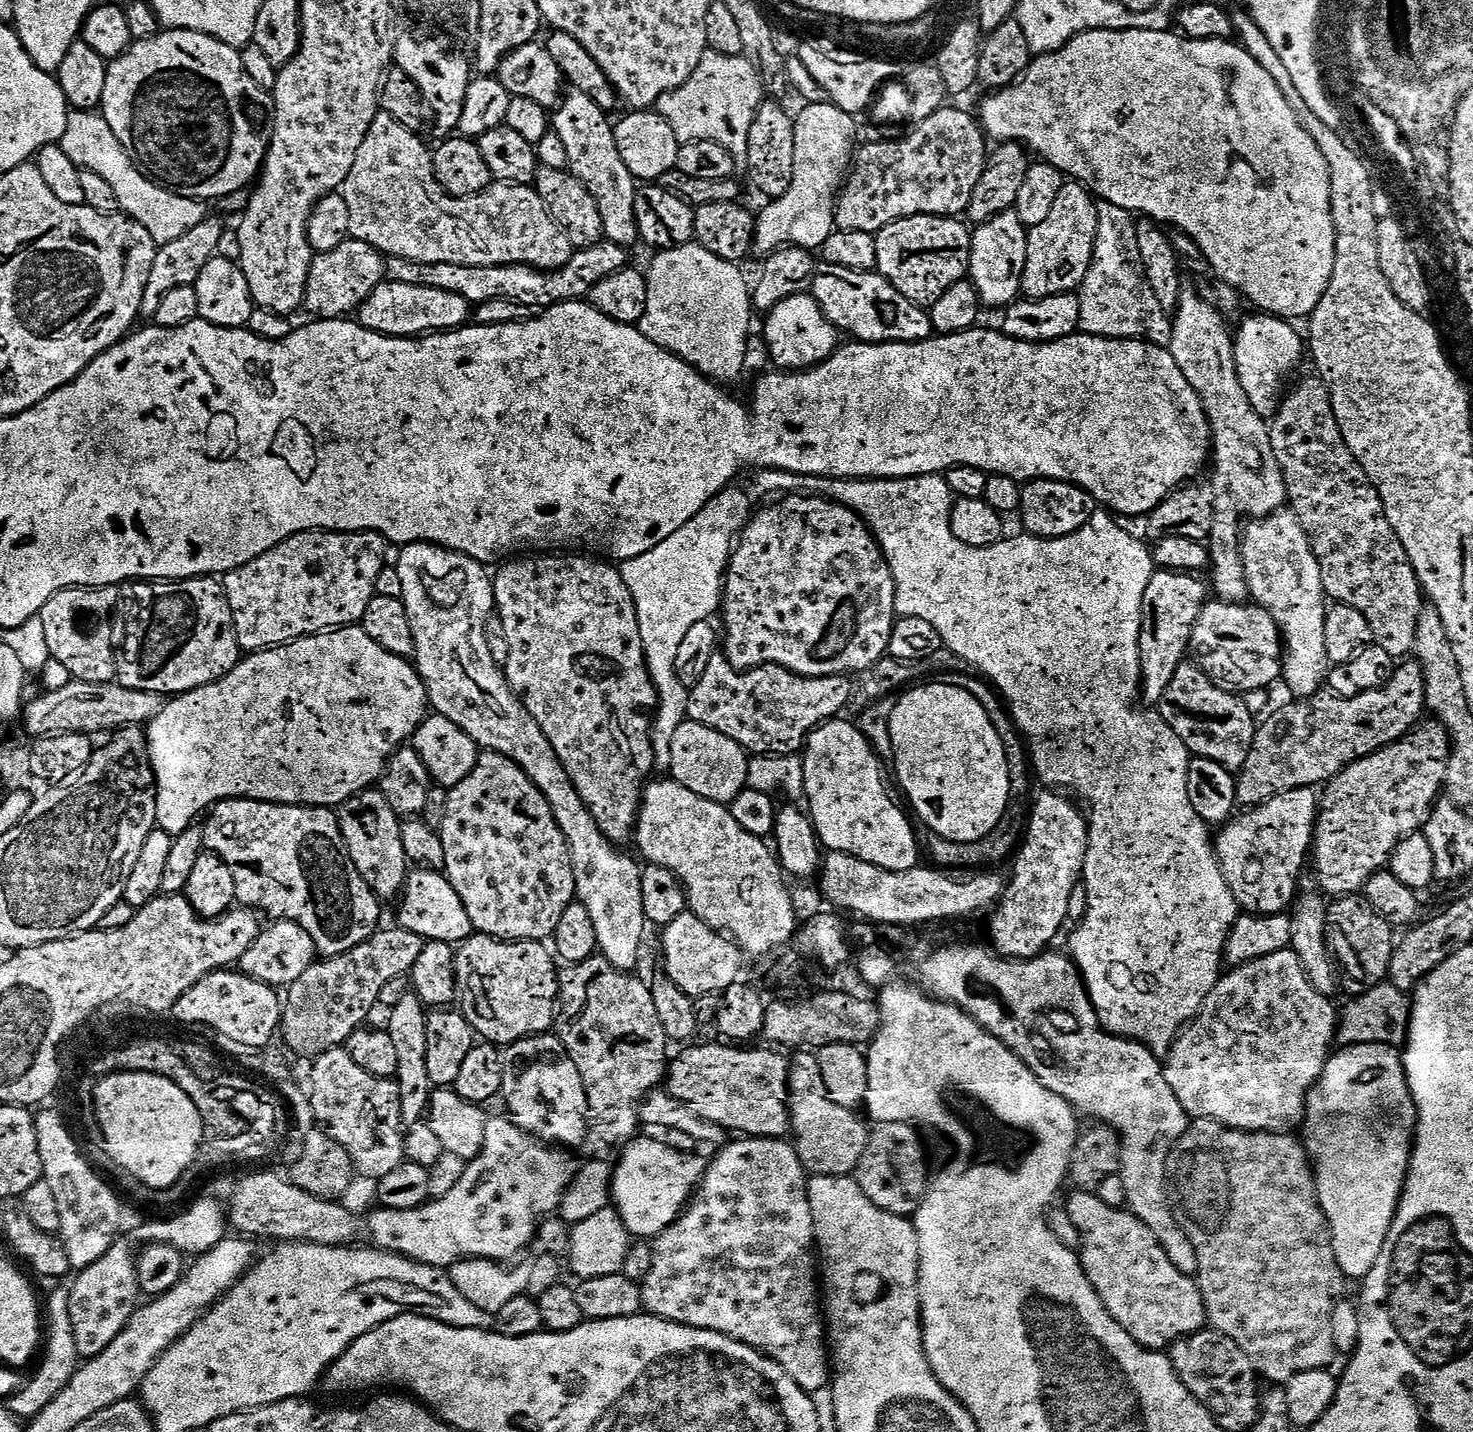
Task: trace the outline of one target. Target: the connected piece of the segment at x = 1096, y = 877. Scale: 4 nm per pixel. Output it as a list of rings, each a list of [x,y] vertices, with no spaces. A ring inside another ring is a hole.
[[[760,470],[755,476],[757,486],[764,492],[819,494],[836,501],[837,504],[853,508],[876,537],[894,574],[897,617],[913,616],[930,622],[930,626],[938,630],[941,645],[953,657],[961,656],[966,663],[977,668],[975,671],[981,677],[990,681],[1002,697],[1012,719],[1016,721],[1017,729],[1026,736],[1033,736],[1032,744],[1030,740],[1030,764],[1040,768],[1040,780],[1044,783],[1041,785],[1056,786],[1056,783],[1060,783],[1061,789],[1069,788],[1064,790],[1069,793],[1077,792],[1082,799],[1088,800],[1089,806],[1092,807],[1092,816],[1090,812],[1088,849],[1082,873],[1082,888],[1088,891],[1088,913],[1085,914],[1084,921],[1077,926],[1076,933],[1069,938],[1067,951],[1079,968],[1084,987],[1096,1008],[1098,1024],[1104,1031],[1145,1044],[1151,1052],[1167,1053],[1182,1029],[1191,1024],[1198,1014],[1202,1002],[1206,1002],[1206,994],[1214,990],[1221,978],[1220,964],[1222,965],[1224,944],[1228,941],[1228,930],[1238,915],[1238,905],[1226,878],[1220,873],[1220,865],[1216,862],[1216,854],[1210,843],[1210,832],[1208,836],[1207,830],[1204,829],[1207,828],[1205,821],[1200,819],[1194,806],[1190,806],[1190,798],[1186,794],[1186,774],[1190,759],[1188,748],[1182,742],[1182,738],[1178,738],[1178,734],[1174,734],[1174,730],[1166,726],[1159,711],[1143,712],[1132,705],[1132,688],[1128,685],[1128,664],[1135,665],[1140,658],[1140,610],[1144,606],[1146,586],[1154,571],[1149,545],[1144,545],[1134,533],[1127,532],[1115,515],[1104,510],[1096,510],[1086,522],[1086,526],[1062,538],[1043,540],[1041,536],[1019,534],[1020,536],[1014,537],[1013,540],[1005,538],[988,548],[966,546],[966,542],[958,542],[958,538],[954,538],[948,525],[948,515],[952,512],[954,497],[948,483],[940,474],[907,476],[901,480],[837,480],[827,476],[795,476],[792,472]]]

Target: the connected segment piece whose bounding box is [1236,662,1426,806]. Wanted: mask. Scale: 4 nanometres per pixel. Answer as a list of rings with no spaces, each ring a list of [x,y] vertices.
[[[1410,662],[1401,668],[1399,665],[1392,677],[1380,688],[1366,690],[1357,696],[1337,696],[1331,690],[1321,690],[1312,696],[1293,699],[1293,704],[1278,709],[1273,716],[1265,715],[1259,721],[1252,745],[1246,754],[1246,762],[1236,776],[1237,805],[1264,804],[1281,792],[1294,792],[1298,788],[1315,789],[1316,784],[1327,785],[1328,781],[1355,760],[1366,758],[1397,740],[1404,739],[1421,723],[1420,715],[1425,715],[1426,712],[1425,698],[1424,672],[1418,663]]]

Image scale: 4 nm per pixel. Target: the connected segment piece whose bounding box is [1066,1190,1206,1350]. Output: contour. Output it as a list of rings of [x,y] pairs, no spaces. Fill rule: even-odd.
[[[1076,1190],[1072,1194],[1066,1207],[1074,1226],[1078,1226],[1078,1255],[1105,1310],[1149,1350],[1167,1349],[1176,1340],[1201,1331],[1206,1317],[1199,1284],[1170,1262],[1147,1226],[1131,1211],[1111,1208],[1091,1191]]]

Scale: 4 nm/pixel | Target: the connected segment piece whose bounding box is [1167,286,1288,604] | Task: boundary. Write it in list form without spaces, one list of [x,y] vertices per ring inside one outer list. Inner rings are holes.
[[[1188,286],[1181,287],[1177,308],[1170,316],[1172,333],[1167,349],[1202,402],[1208,416],[1210,452],[1214,464],[1216,460],[1216,473],[1210,477],[1214,494],[1214,522],[1210,522],[1210,534],[1206,541],[1212,572],[1210,588],[1217,601],[1238,604],[1249,599],[1244,560],[1240,557],[1244,516],[1259,518],[1279,511],[1285,507],[1288,495],[1274,458],[1274,446],[1270,446],[1269,425],[1250,406],[1246,390],[1242,390],[1242,382],[1238,382],[1230,328],[1228,332],[1224,325],[1225,317],[1209,300]]]

